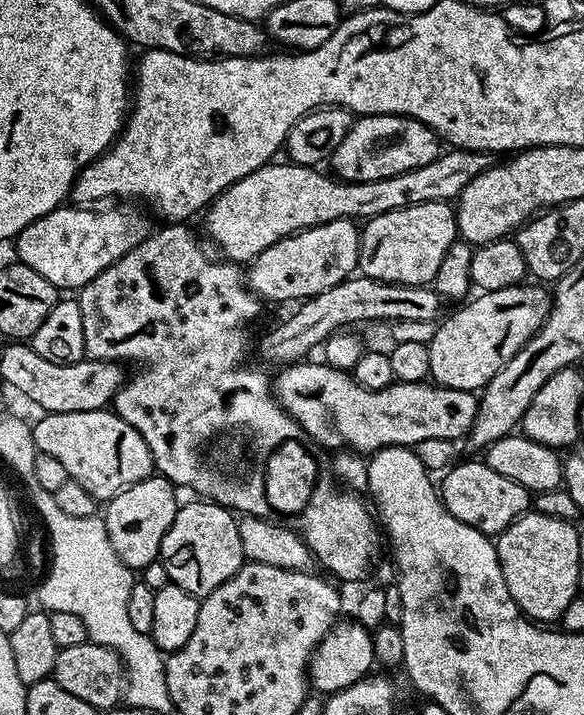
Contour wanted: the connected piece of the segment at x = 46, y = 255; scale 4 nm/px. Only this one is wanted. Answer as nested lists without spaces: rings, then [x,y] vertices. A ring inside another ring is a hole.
[[[128,202],[117,203],[117,208],[112,206],[61,206],[55,208],[50,214],[30,222],[14,237],[19,263],[30,266],[30,270],[38,270],[46,282],[50,282],[58,290],[73,288],[79,290],[85,288],[106,266],[118,262],[134,246],[141,244],[145,238],[153,231],[154,224],[148,221],[148,216],[144,212],[139,212],[139,207],[133,206]]]

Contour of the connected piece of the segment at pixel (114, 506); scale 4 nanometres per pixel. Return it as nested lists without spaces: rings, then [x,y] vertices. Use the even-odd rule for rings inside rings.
[[[153,474],[142,482],[122,490],[114,499],[107,501],[102,519],[106,526],[106,534],[118,554],[118,558],[128,568],[143,570],[160,558],[162,538],[166,538],[166,530],[170,530],[170,522],[174,522],[178,507],[178,489],[165,476]]]

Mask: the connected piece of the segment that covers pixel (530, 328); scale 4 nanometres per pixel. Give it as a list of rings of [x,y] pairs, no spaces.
[[[532,282],[516,284],[512,288],[507,288],[506,290],[494,290],[493,292],[480,292],[479,295],[477,295],[478,297],[477,300],[474,301],[473,304],[465,303],[463,306],[460,306],[460,307],[465,306],[465,308],[458,309],[457,312],[453,314],[453,316],[446,317],[447,315],[445,315],[443,319],[439,321],[439,324],[441,323],[440,328],[438,324],[438,327],[435,329],[435,331],[432,332],[430,339],[427,341],[427,346],[428,346],[428,349],[430,350],[430,370],[432,371],[431,379],[435,381],[435,383],[439,384],[441,388],[453,388],[454,390],[466,390],[467,392],[474,392],[474,393],[479,393],[481,390],[483,390],[483,388],[487,386],[487,384],[489,384],[489,382],[491,382],[491,380],[494,378],[494,374],[498,374],[498,370],[502,370],[502,366],[506,366],[506,362],[510,362],[510,358],[514,358],[514,354],[518,354],[518,350],[522,350],[522,346],[526,346],[526,342],[530,342],[530,338],[534,338],[534,334],[546,322],[546,318],[548,317],[548,312],[552,309],[552,296],[550,295],[549,289],[547,292],[547,290],[544,289],[547,287],[537,286],[535,283],[532,283],[533,284],[532,285],[531,283]]]

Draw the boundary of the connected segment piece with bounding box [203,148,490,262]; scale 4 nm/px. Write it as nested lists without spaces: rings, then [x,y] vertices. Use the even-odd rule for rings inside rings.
[[[452,148],[441,151],[440,155],[434,158],[434,162],[426,166],[418,166],[414,170],[406,170],[390,178],[378,178],[374,182],[342,180],[327,171],[320,172],[324,170],[319,167],[306,164],[276,163],[263,164],[258,170],[254,170],[254,174],[246,174],[246,178],[230,185],[206,209],[203,219],[205,218],[204,228],[208,231],[209,238],[224,251],[221,253],[233,262],[251,262],[258,254],[262,254],[262,250],[274,246],[274,242],[293,236],[304,228],[322,226],[326,222],[335,220],[367,222],[376,216],[390,214],[394,210],[402,210],[410,206],[422,206],[426,202],[455,201],[462,194],[462,190],[466,190],[466,186],[470,186],[470,182],[478,178],[478,174],[482,174],[490,167],[490,156],[486,152]]]

